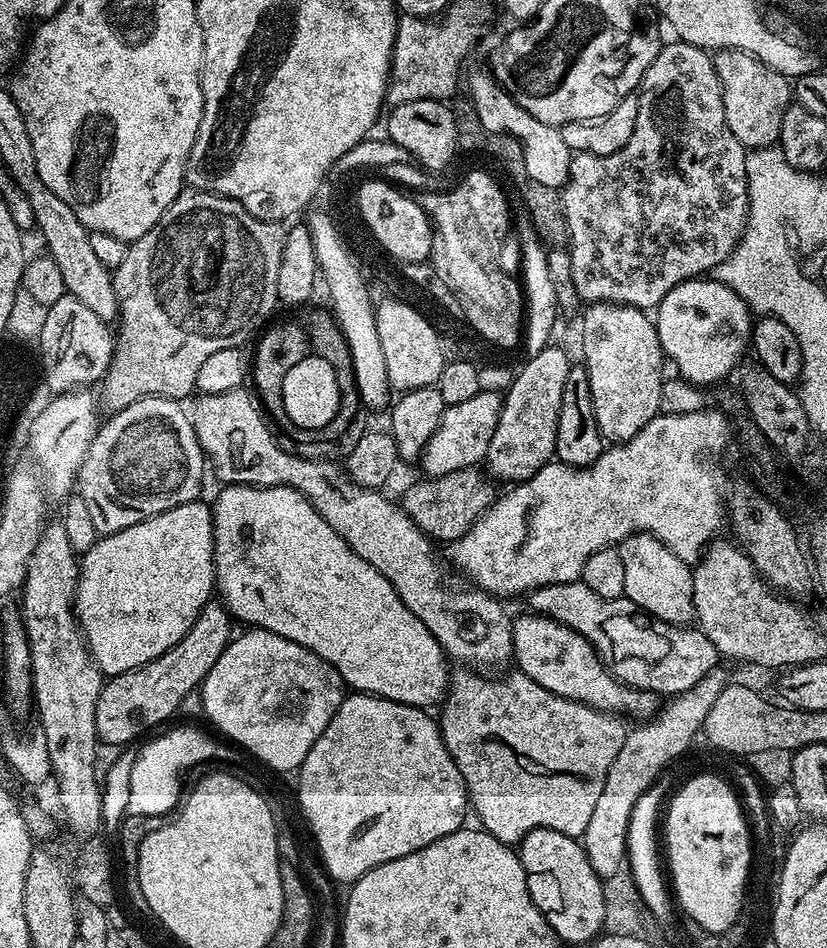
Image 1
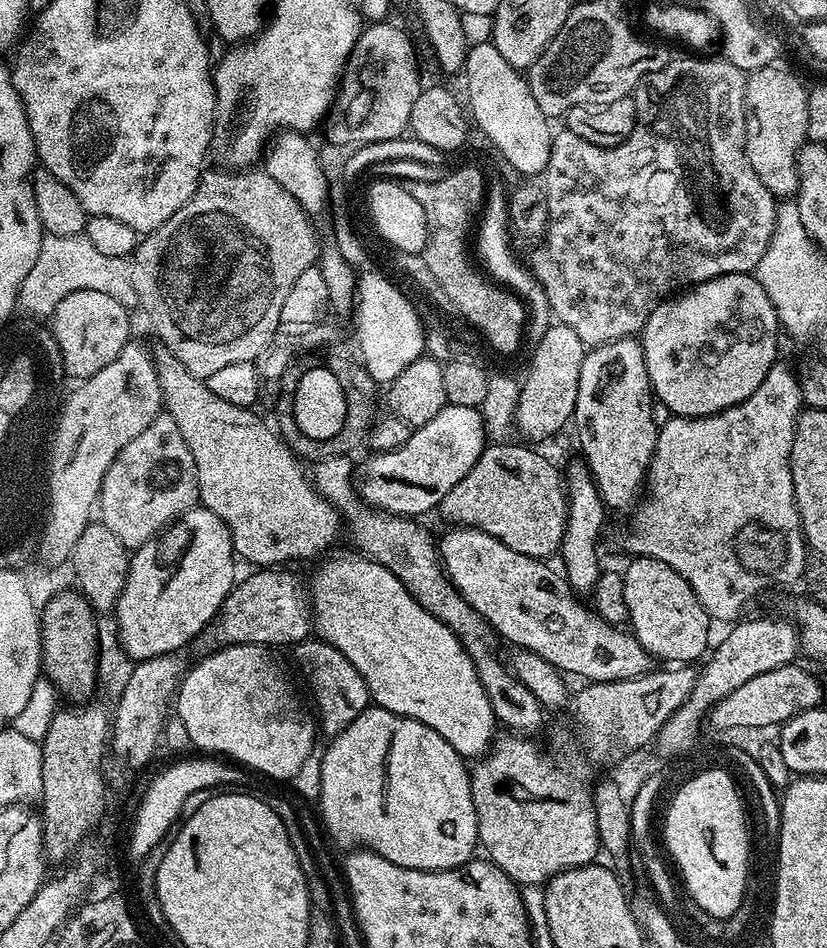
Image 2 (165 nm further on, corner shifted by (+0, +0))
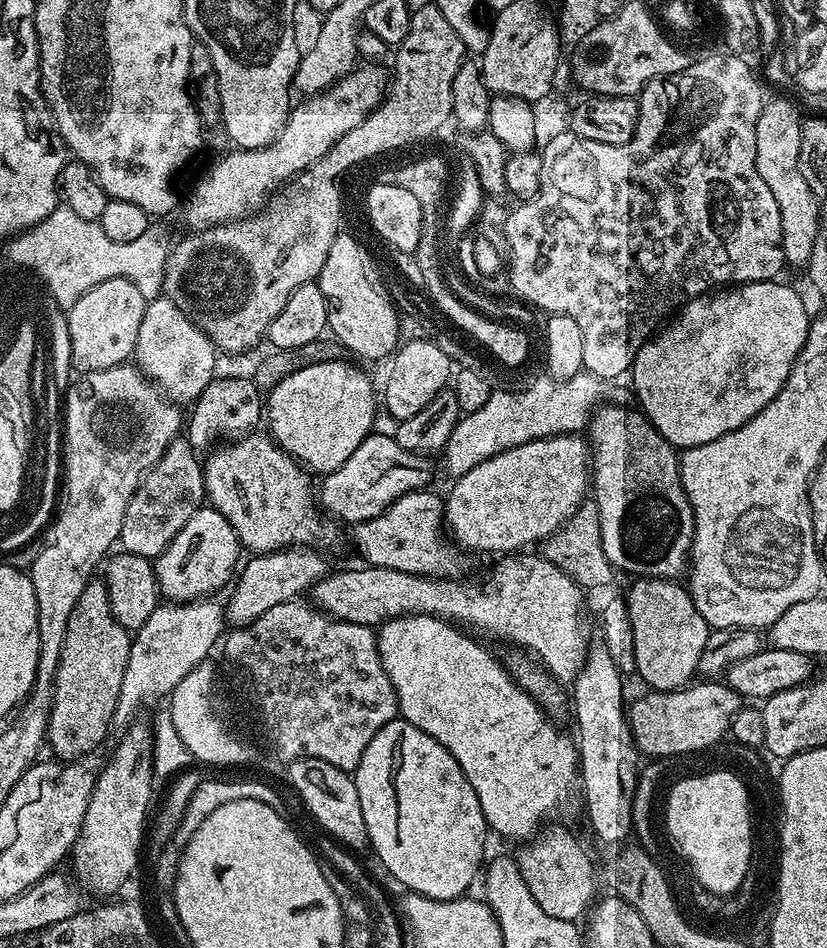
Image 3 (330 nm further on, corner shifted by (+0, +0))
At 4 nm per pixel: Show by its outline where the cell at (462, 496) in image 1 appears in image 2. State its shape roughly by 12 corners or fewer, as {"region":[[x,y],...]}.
{"region":[[492,442],[438,509],[536,560],[566,530],[566,480]]}

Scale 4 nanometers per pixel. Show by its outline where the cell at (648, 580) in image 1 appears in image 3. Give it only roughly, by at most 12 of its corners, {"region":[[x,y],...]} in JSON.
{"region":[[683,583],[626,593],[635,675],[674,692],[697,675],[710,631]]}

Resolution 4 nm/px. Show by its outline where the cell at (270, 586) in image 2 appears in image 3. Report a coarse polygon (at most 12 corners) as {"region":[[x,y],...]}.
{"region":[[544,555],[473,578],[371,566],[312,587],[324,615],[438,616],[497,636],[571,682],[585,593]]}

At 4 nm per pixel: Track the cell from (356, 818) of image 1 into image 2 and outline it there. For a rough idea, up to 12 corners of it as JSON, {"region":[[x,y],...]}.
{"region":[[370,706],[327,741],[322,828],[403,868],[478,848],[465,757]]}

